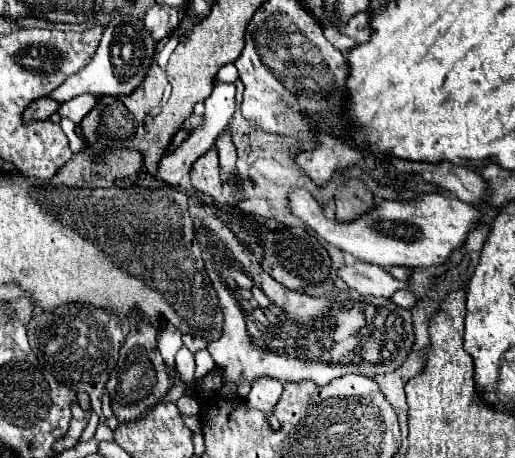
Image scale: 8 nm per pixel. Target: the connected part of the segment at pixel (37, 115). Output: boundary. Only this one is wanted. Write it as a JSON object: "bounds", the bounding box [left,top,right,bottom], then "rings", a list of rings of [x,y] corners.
{"bounds":[22,98,60,124],"rings":[[[38,98],[36,102],[32,102],[26,108],[26,112],[22,114],[22,120],[24,120],[24,124],[30,124],[34,120],[48,120],[58,108],[60,108],[58,102],[54,102],[50,98]]]}

